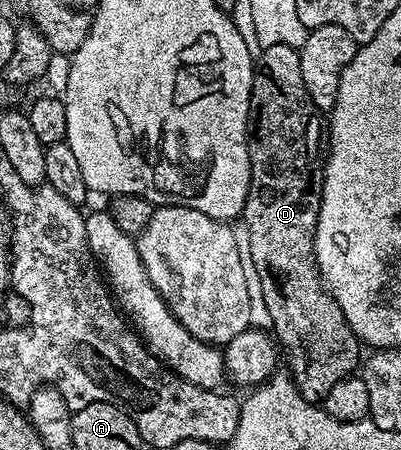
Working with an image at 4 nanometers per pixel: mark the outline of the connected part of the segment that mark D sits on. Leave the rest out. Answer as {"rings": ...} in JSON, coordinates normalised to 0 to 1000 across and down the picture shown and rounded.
{"rings":[[[673,100],[671,107],[656,107],[633,153],[626,262],[616,276],[626,400],[601,480],[601,496],[616,502],[611,558],[631,596],[643,662],[646,656],[656,662],[656,682],[666,689],[668,704],[686,716],[681,744],[711,791],[713,822],[751,882],[768,896],[793,898],[815,880],[820,864],[840,856],[840,847],[888,831],[900,816],[900,758],[863,718],[860,696],[850,696],[850,682],[840,678],[835,662],[818,651],[786,578],[786,520],[805,436],[808,356],[800,347],[810,336],[810,264],[786,240],[761,198],[738,107],[721,100]]]}

